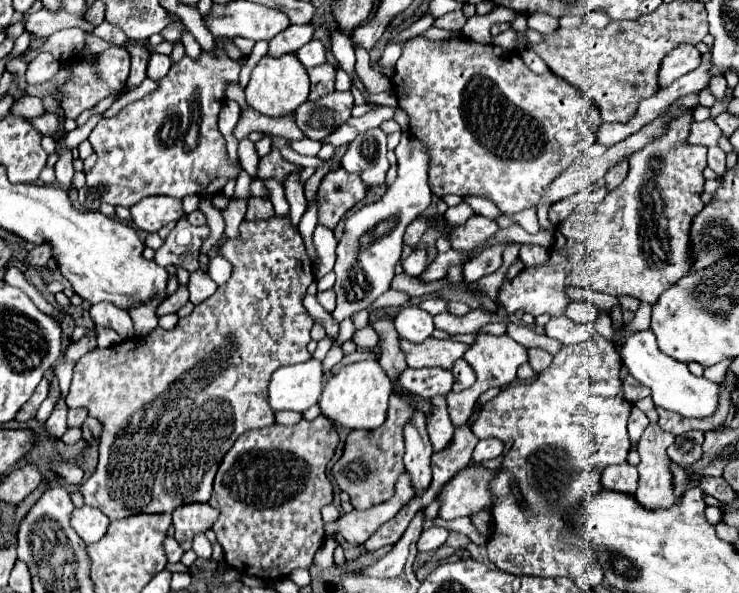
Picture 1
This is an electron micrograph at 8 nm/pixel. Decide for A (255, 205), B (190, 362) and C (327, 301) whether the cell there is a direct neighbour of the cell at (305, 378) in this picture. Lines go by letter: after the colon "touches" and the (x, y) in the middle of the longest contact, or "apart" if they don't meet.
A: apart
B: touches (270, 378)
C: apart

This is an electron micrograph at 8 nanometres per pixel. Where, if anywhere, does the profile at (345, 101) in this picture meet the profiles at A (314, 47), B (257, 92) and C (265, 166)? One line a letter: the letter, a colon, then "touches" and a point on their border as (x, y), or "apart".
A: apart
B: touches (299, 105)
C: apart

